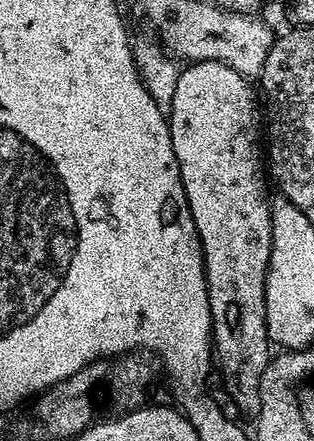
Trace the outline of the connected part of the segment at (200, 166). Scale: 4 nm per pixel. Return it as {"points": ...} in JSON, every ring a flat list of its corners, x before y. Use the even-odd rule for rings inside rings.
{"points":[[197,60,188,63,182,69,177,78,177,91,173,94,173,102,169,109,169,123,171,125,171,137,173,138,173,154,177,158,177,166,181,174,181,182,185,190,185,198,193,214,194,226,198,230,199,242,202,246,203,265,206,270,207,294,210,296,210,312,212,325,212,347,217,372,221,374,221,386,232,398,237,406,240,417,254,420,261,410,260,378,265,366,271,360,273,348,267,336,267,308,264,306,264,284,267,281,267,268,272,252,272,218,271,200,267,198,267,184,269,188,269,176,265,171,265,152,261,147,261,108,255,105,257,92,250,88,248,77,242,76,237,70,233,70,227,64,216,60]]}

